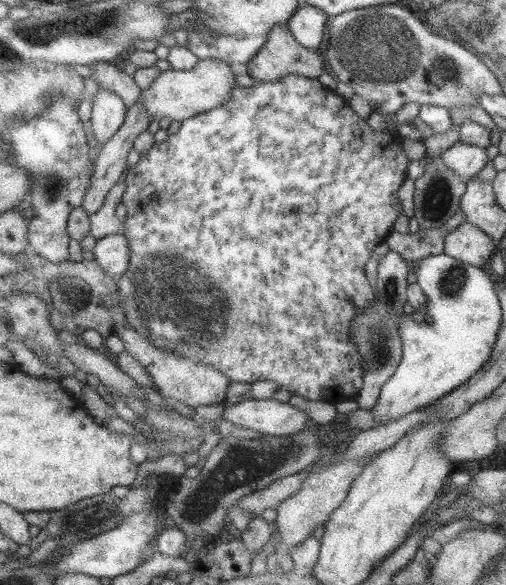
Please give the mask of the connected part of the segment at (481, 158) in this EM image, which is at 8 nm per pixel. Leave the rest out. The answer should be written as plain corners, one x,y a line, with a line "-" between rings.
456,142
450,147
439,158
446,168
463,180
475,176
485,166
485,163
489,162
488,156
485,155
485,148
481,146

